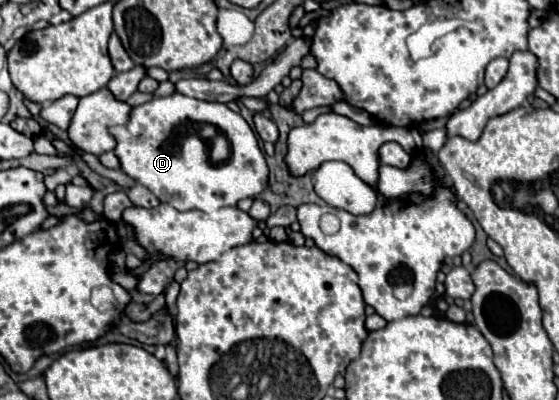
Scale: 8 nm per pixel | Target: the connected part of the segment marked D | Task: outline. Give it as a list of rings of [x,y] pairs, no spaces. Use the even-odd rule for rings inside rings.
[[[173,94],[173,96],[165,96],[165,98],[153,98],[151,102],[135,106],[131,110],[129,124],[113,128],[111,134],[117,138],[115,154],[119,156],[121,170],[129,178],[133,178],[133,180],[141,182],[145,188],[149,188],[161,202],[167,202],[173,208],[181,210],[181,212],[185,212],[185,210],[213,210],[213,208],[221,208],[221,206],[235,206],[243,198],[255,198],[267,186],[269,170],[267,170],[267,162],[265,162],[265,156],[263,156],[261,148],[259,148],[255,132],[241,118],[241,114],[235,114],[225,104],[203,102],[203,100],[195,100],[195,98],[183,96],[183,94]],[[205,124],[215,126],[229,140],[231,154],[221,164],[211,162],[209,144],[201,136],[201,126],[205,126]]]

